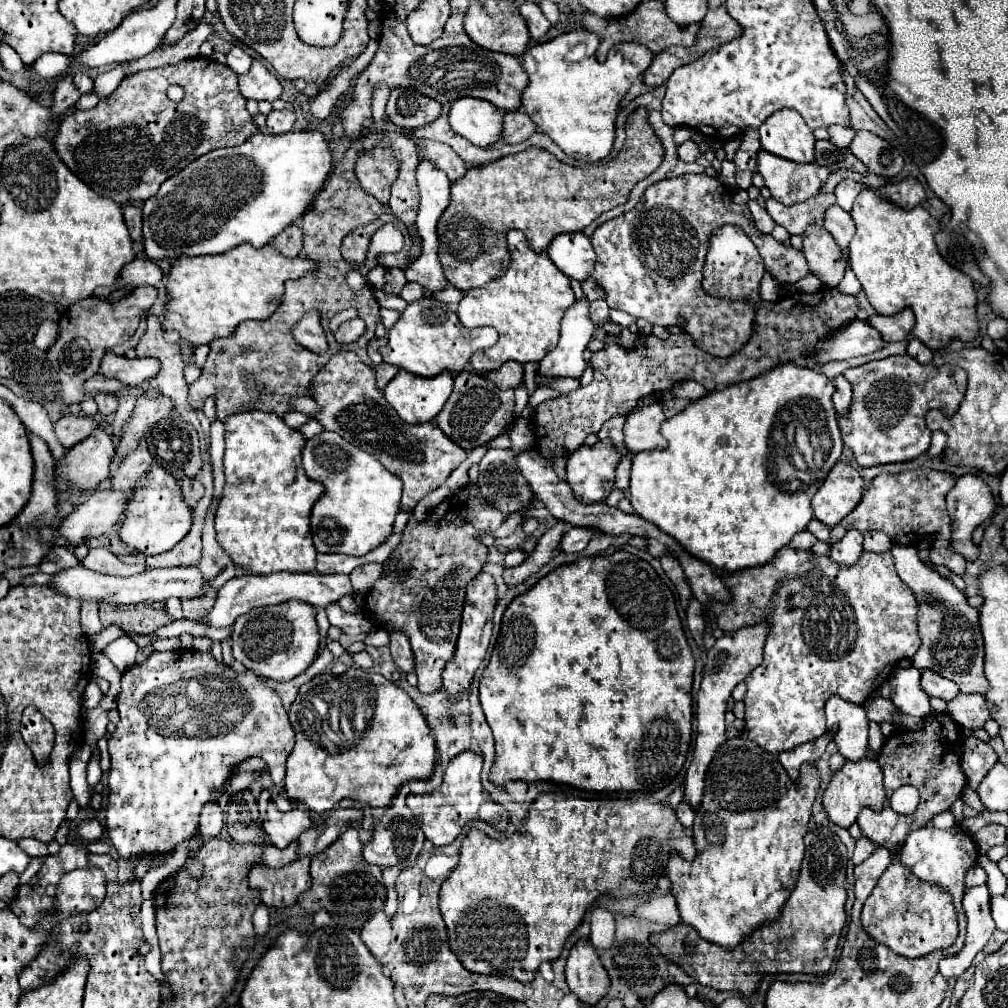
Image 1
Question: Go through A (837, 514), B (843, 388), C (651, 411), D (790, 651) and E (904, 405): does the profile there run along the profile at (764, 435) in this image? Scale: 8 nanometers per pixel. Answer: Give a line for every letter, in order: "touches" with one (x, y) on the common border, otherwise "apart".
A: touches (819, 487)
B: touches (832, 398)
C: touches (662, 435)
D: touches (759, 565)
E: touches (840, 431)

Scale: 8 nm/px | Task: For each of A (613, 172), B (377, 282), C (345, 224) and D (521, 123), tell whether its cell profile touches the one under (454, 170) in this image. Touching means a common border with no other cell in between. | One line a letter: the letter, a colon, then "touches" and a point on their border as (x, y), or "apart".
A: touches (462, 176)
B: apart
C: touches (418, 148)
D: apart

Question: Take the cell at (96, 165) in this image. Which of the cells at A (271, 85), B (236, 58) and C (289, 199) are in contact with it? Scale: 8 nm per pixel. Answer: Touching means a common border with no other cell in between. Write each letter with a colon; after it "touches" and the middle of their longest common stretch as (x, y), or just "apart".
A: touches (239, 89)
B: touches (232, 69)
C: touches (196, 160)

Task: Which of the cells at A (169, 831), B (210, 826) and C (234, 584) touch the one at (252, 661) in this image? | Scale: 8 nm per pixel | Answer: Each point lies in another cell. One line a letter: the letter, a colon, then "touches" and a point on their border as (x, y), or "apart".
A: touches (253, 671)
B: apart
C: touches (273, 604)

